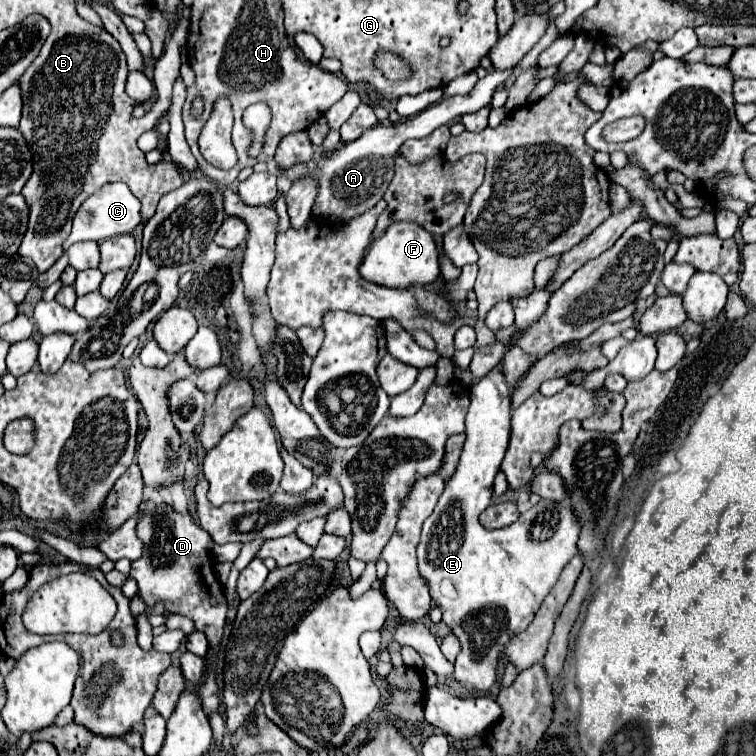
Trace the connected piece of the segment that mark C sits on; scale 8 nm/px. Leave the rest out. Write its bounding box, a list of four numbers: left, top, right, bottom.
[64,183,142,249]

